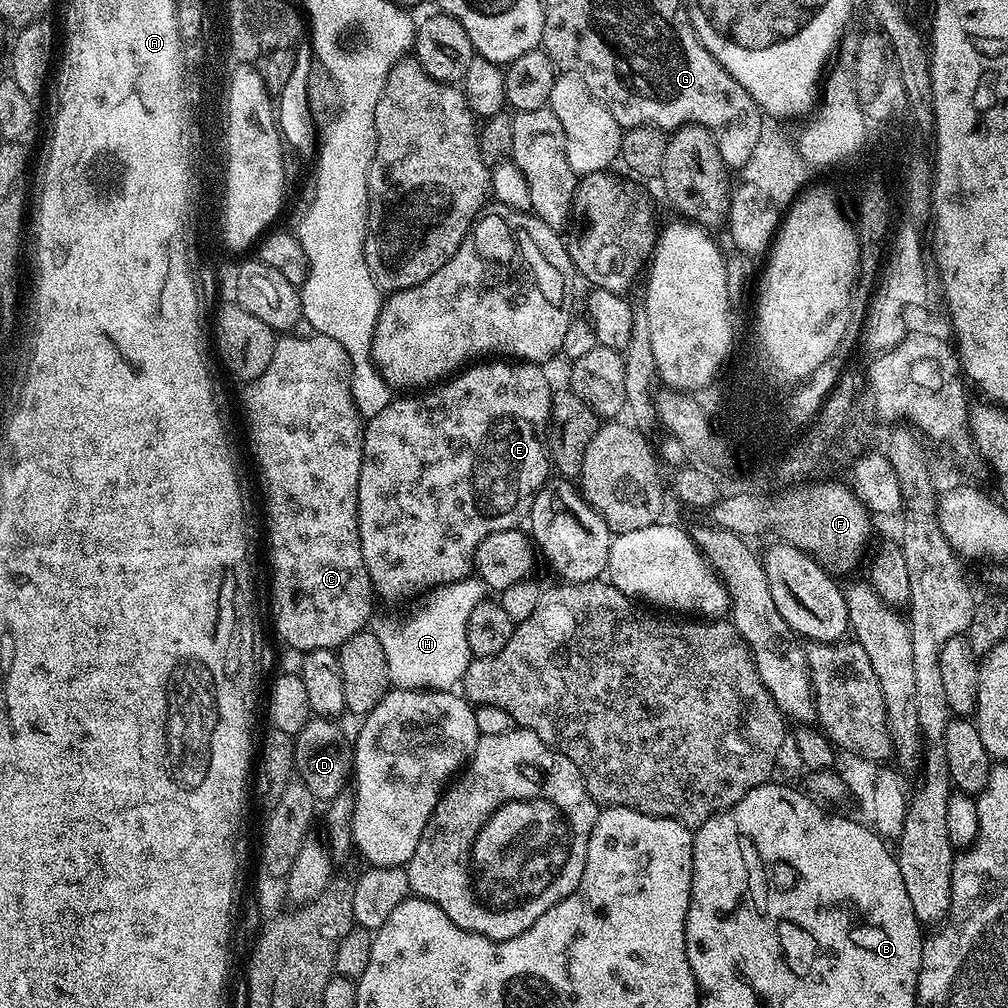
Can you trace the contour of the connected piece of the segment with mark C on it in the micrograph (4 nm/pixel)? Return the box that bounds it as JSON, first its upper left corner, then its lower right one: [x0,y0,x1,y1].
[243,334,374,654]

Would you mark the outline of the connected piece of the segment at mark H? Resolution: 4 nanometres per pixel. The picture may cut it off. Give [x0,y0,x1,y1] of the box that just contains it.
[374,578,486,690]

